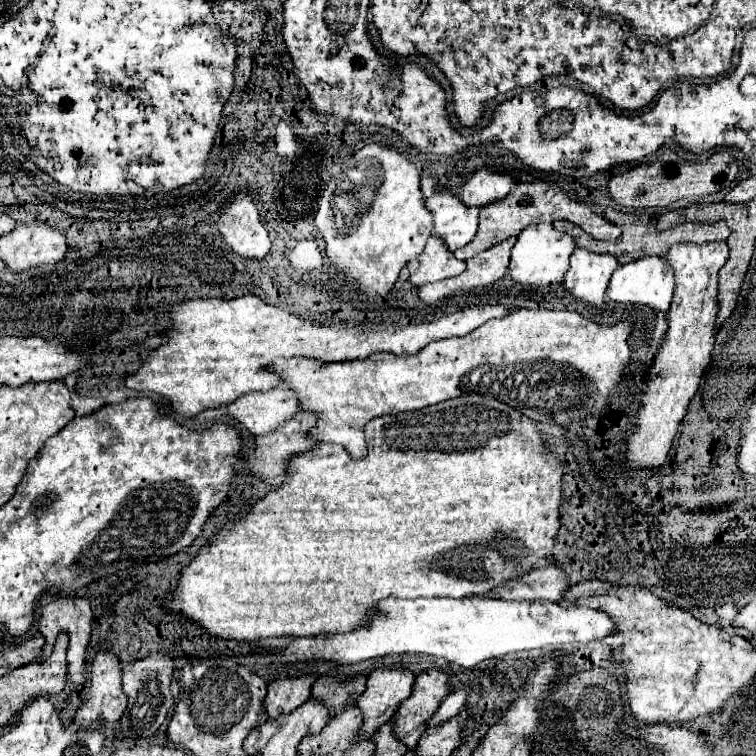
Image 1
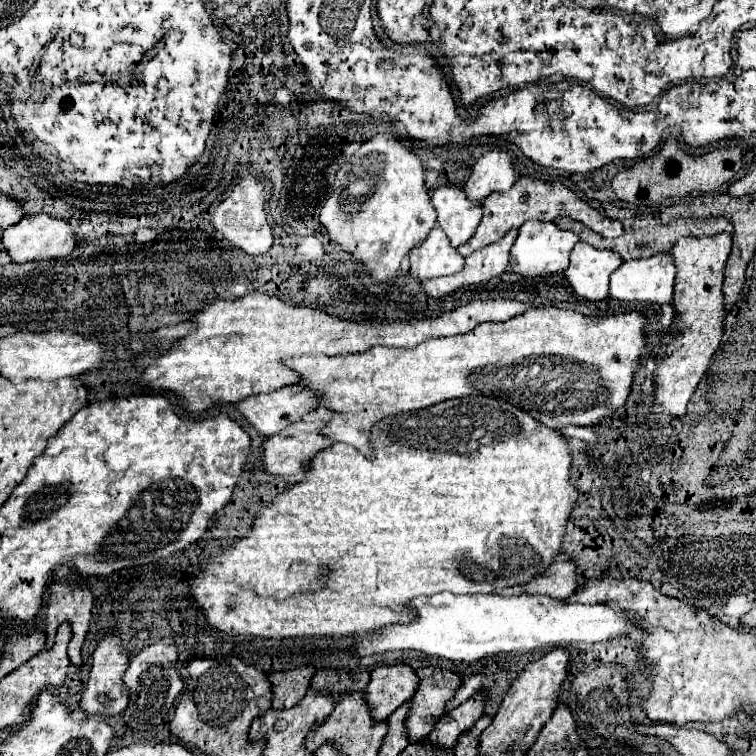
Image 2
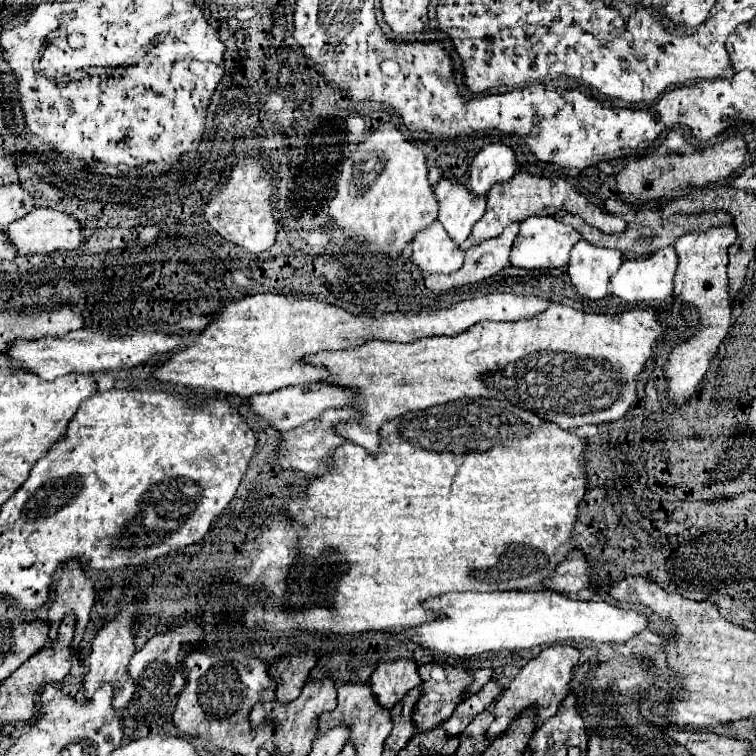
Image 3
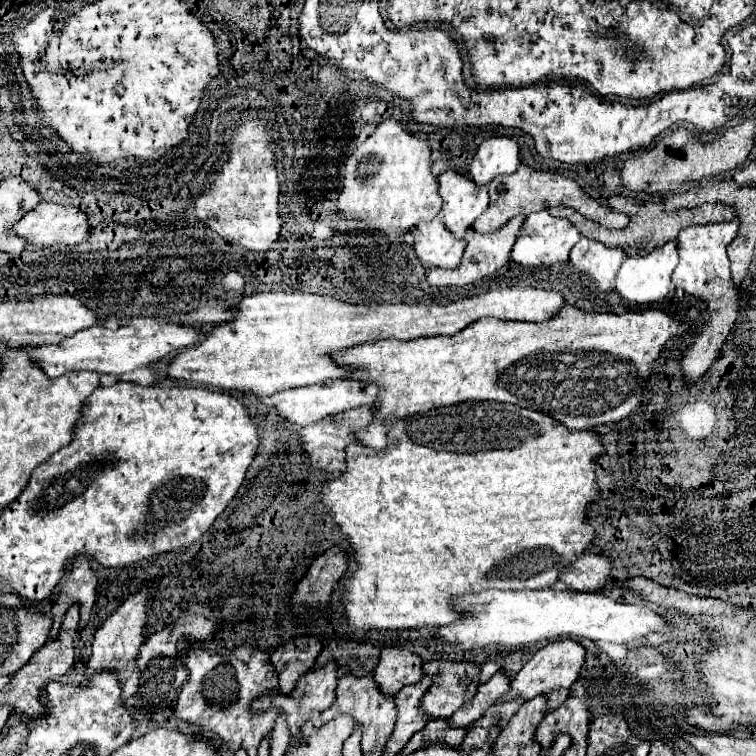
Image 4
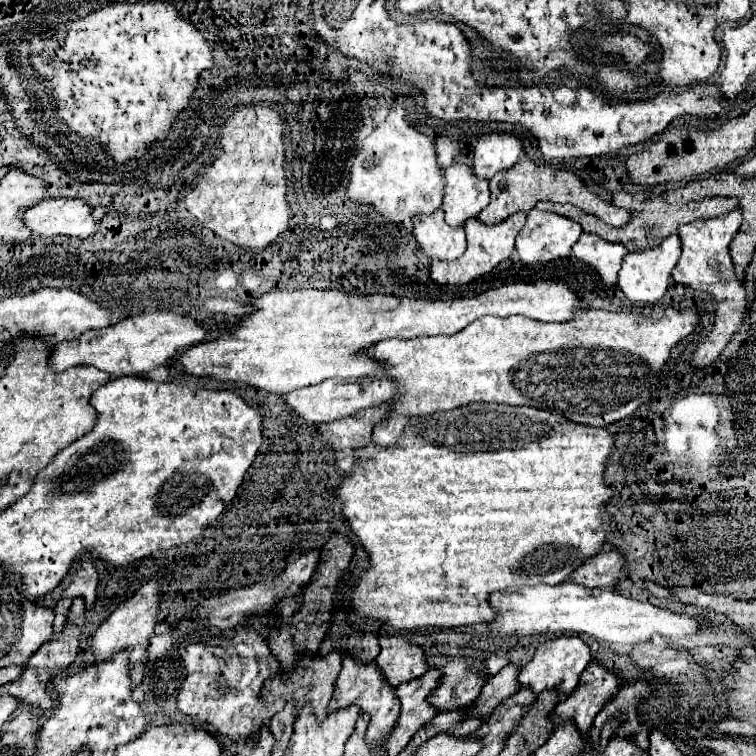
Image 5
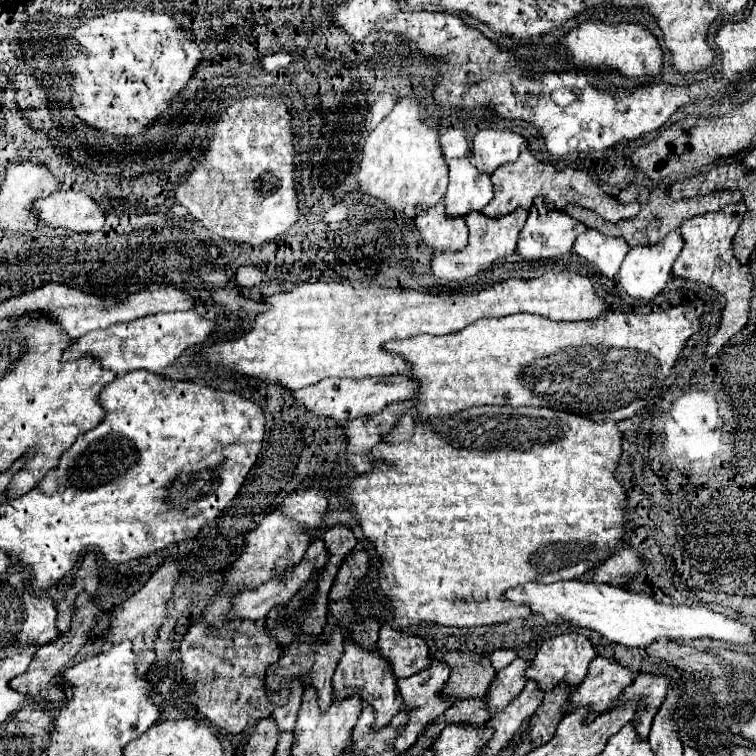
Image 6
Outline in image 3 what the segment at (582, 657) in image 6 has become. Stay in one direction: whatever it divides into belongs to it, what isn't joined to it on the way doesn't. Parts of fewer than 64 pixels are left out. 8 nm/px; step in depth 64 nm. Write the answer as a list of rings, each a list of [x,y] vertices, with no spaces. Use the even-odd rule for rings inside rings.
[[[554,644],[546,650],[542,650],[536,658],[532,658],[520,672],[518,676],[510,682],[510,686],[504,690],[504,694],[500,696],[500,700],[496,700],[492,704],[492,712],[496,716],[496,720],[490,724],[486,736],[490,740],[494,740],[496,736],[500,736],[502,732],[506,732],[506,728],[510,726],[510,722],[514,720],[514,716],[518,712],[522,712],[528,706],[536,706],[538,708],[538,722],[536,726],[540,726],[546,718],[554,716],[558,706],[562,704],[562,700],[566,698],[568,690],[570,690],[570,680],[572,680],[572,670],[576,668],[580,660],[580,650],[570,646],[570,644]]]

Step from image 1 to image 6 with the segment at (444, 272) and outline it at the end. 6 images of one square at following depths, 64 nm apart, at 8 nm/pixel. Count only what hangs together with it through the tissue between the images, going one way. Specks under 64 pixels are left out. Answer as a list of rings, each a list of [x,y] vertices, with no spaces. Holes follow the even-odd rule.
[[[436,204],[416,214],[416,228],[434,252],[460,250],[468,242],[468,228],[464,218],[448,218],[444,204]]]

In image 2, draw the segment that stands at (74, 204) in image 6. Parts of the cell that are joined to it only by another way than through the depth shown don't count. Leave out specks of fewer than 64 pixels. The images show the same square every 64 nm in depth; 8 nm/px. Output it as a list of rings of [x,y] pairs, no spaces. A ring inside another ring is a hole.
[[[42,212],[36,216],[26,216],[12,228],[6,228],[2,234],[2,246],[8,250],[14,262],[26,262],[68,256],[76,248],[76,238],[72,236],[72,228],[68,228],[68,220],[60,220]]]

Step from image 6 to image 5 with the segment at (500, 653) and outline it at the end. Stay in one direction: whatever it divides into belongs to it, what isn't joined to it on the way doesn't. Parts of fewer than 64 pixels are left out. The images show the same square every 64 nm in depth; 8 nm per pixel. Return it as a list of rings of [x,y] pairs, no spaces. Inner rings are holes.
[[[490,656],[488,660],[486,660],[486,668],[488,668],[488,672],[490,674],[496,674],[502,666],[506,666],[510,662],[510,658],[508,656]]]

